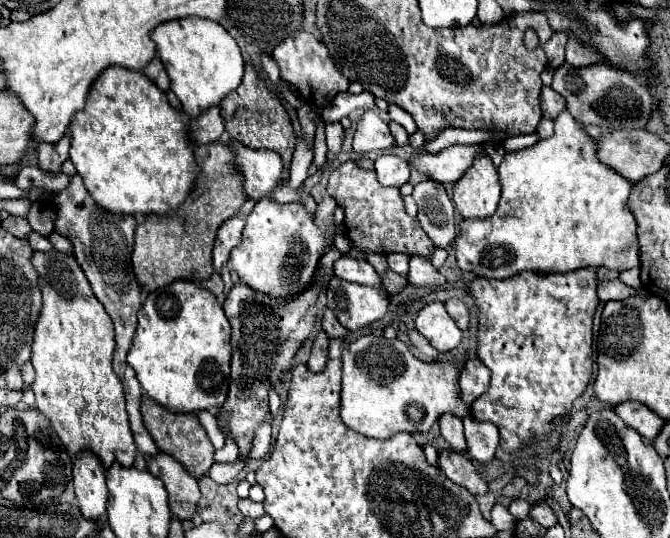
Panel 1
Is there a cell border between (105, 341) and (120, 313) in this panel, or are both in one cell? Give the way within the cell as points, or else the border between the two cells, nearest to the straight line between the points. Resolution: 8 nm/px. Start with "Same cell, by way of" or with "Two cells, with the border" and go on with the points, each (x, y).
Two cells, with the border (91, 287), (94, 295), (103, 304), (114, 324), (116, 346), (113, 354), (113, 370), (119, 379)

